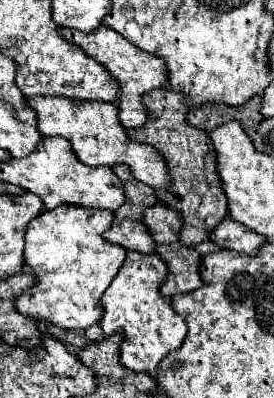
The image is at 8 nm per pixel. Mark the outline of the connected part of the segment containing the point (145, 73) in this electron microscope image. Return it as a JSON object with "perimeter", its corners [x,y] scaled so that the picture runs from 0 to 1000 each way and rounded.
{"perimeter":[[[391,65],[347,70],[339,80],[281,80],[281,75],[237,75],[215,70],[215,90],[237,95],[245,106],[288,116],[296,126],[310,126],[318,141],[332,141],[339,151],[354,151],[369,166],[391,171],[391,181],[412,191],[420,206],[434,206],[442,221],[442,241],[434,251],[420,251],[427,271],[434,271],[434,302],[442,312],[471,327],[471,322],[500,322],[515,312],[529,312],[529,286],[522,286],[522,236],[558,226],[558,221],[588,221],[602,216],[602,196],[609,196],[609,176],[602,176],[602,156],[588,156],[588,146],[558,141],[558,136],[529,136],[522,126],[500,126],[478,106],[464,106],[442,85],[398,75]]]}

